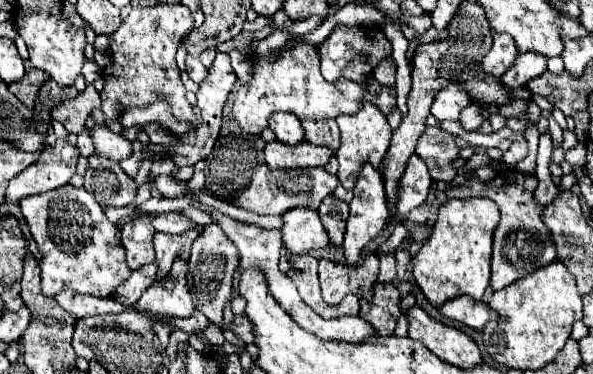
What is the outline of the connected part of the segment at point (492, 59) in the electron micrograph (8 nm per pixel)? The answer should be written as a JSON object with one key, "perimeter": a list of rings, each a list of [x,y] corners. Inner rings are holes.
{"perimeter":[[[492,32],[492,38],[494,38],[494,44],[482,60],[482,70],[486,74],[492,74],[492,76],[500,78],[514,64],[516,56],[518,56],[518,48],[516,48],[510,34]]]}

